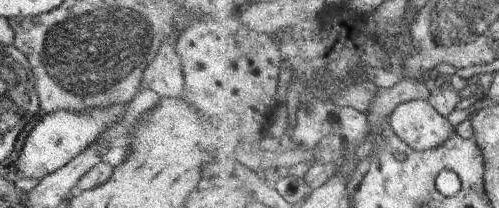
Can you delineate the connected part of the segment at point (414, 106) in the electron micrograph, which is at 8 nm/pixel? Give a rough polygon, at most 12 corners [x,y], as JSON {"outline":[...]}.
{"outline":[[428,99],[403,103],[390,118],[409,147],[443,146],[455,128]]}

